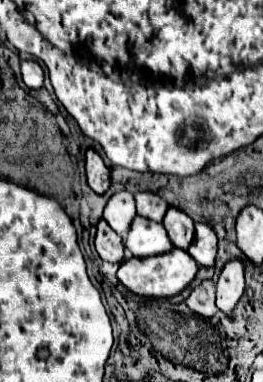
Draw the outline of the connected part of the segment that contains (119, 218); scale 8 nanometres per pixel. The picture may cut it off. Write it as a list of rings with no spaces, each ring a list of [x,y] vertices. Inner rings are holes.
[[[129,191],[115,193],[103,211],[103,219],[111,225],[113,231],[117,231],[121,237],[125,237],[129,227],[131,227],[131,221],[135,219],[133,195]]]

